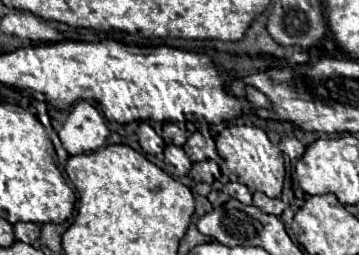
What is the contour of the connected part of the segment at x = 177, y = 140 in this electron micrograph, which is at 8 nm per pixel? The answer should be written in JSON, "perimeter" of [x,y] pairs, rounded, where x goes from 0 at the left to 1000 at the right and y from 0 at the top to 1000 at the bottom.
{"perimeter":[[[465,482],[457,490],[451,541],[462,565],[487,565],[493,573],[510,573],[526,522],[496,498],[490,482]]]}

